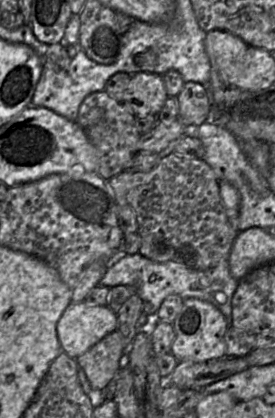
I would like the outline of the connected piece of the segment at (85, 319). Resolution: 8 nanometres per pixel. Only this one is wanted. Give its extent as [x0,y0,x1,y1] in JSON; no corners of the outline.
[56,301,117,359]

